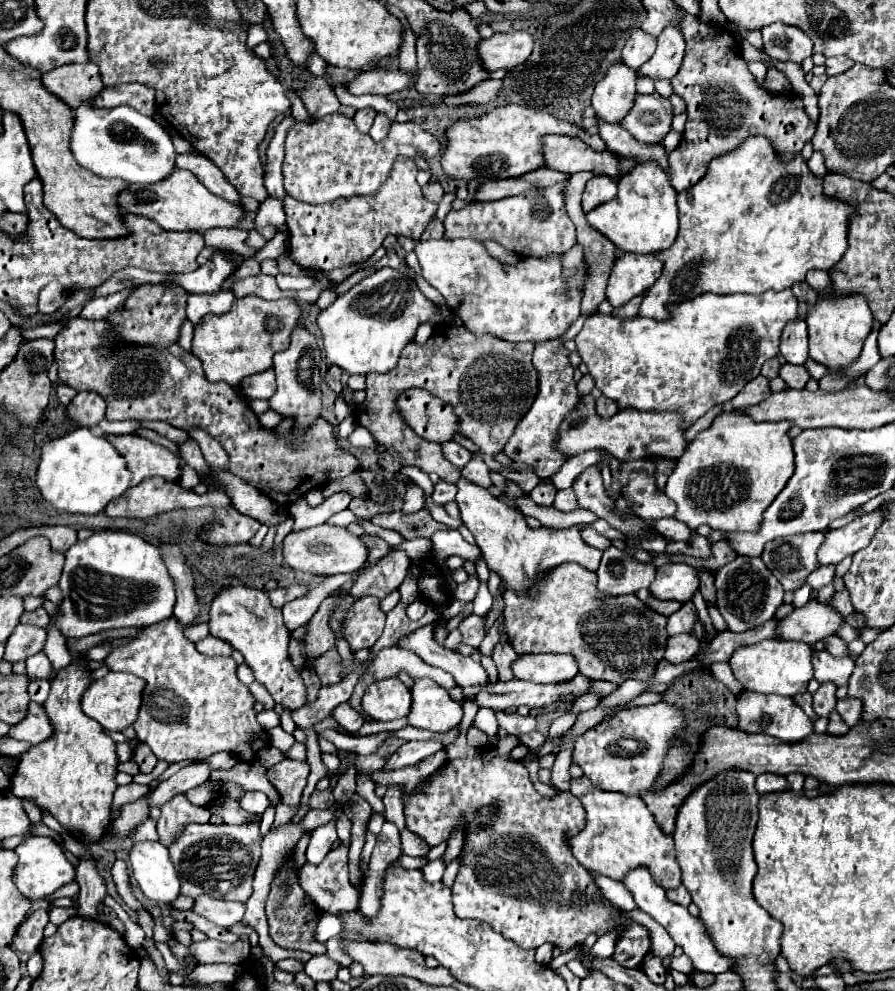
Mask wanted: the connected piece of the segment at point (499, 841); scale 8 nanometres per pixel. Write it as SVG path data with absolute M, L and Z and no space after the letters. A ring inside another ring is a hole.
M484 752L476 758L458 758L450 760L442 770L438 770L432 778L432 784L424 794L416 794L404 805L406 828L424 838L430 846L448 840L454 824L462 820L466 828L464 838L464 856L460 872L452 886L452 902L458 918L476 918L490 924L504 938L514 940L520 948L538 948L544 942L552 942L560 950L572 948L576 942L584 942L588 934L606 934L612 928L624 926L622 938L616 942L614 960L626 968L640 968L644 954L650 952L650 932L636 922L628 922L618 916L618 908L600 898L598 888L592 882L588 870L570 854L570 848L564 844L574 834L578 834L586 824L586 814L578 798L568 792L560 792L554 798L544 798L534 790L534 784L528 776L528 770L522 762L512 760L510 756L496 756L488 764L482 764ZM482 804L496 804L496 814L490 818L492 826L482 830L480 826L472 826L472 816ZM576 892L586 892L586 898L574 902Z

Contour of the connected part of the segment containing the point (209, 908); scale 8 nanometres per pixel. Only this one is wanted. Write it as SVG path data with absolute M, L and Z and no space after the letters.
M198 896L194 900L192 912L204 916L206 920L210 920L216 926L228 928L228 926L242 920L244 904L230 902L230 900L220 900L220 898L212 898L212 896Z

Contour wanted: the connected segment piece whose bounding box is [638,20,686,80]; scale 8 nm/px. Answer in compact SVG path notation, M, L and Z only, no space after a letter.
M672 20L658 36L658 48L654 56L646 64L642 64L638 74L650 76L654 80L658 78L670 80L680 68L680 62L684 58L684 48L686 48L686 42L680 30L680 22Z

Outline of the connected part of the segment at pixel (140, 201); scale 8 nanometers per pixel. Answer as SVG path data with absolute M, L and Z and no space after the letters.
M174 168L174 172L162 184L152 184L148 188L140 188L138 184L128 184L128 188L118 194L118 204L124 212L150 218L166 230L206 232L216 226L232 228L244 214L240 202L228 202L214 196L192 172L180 168Z

